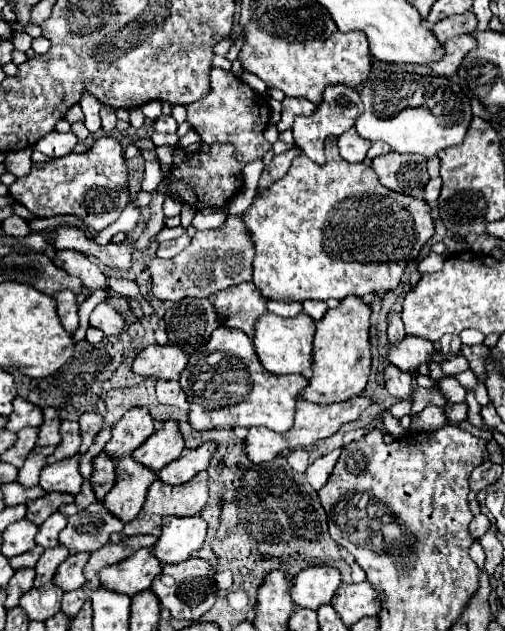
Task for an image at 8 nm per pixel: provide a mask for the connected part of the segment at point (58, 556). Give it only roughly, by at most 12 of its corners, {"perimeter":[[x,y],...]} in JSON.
{"perimeter":[[63,545],[45,549],[35,571],[35,587],[49,583],[69,557]]}

